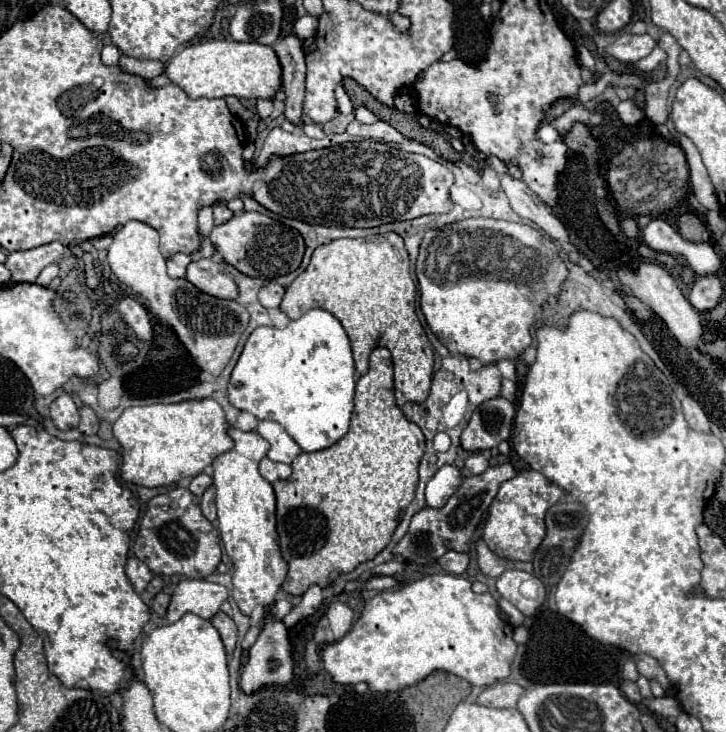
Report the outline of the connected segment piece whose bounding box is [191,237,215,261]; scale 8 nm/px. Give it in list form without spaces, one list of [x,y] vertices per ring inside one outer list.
[[[203,237],[201,249],[197,249],[197,253],[191,253],[191,259],[193,259],[193,261],[199,261],[199,259],[203,259],[203,257],[211,257],[213,253],[215,253],[213,243],[211,243],[207,237]]]

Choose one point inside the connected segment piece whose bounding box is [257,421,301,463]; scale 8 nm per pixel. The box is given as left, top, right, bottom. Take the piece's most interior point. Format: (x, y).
(283, 449)

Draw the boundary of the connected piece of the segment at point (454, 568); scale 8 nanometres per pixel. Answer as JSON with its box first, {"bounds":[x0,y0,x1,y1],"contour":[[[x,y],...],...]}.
{"bounds":[439,551,469,575],"contour":[[[447,551],[447,553],[439,559],[439,565],[441,565],[447,573],[461,575],[461,573],[467,569],[467,565],[469,565],[469,555],[457,553],[457,551]]]}

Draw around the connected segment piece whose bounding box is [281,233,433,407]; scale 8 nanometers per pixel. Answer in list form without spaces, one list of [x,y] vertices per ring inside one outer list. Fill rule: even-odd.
[[[383,233],[383,235],[365,237],[365,239],[335,239],[313,251],[311,263],[307,265],[307,269],[299,273],[297,279],[287,287],[283,303],[281,303],[281,311],[287,313],[289,319],[297,319],[313,307],[333,313],[341,321],[341,325],[345,327],[351,339],[355,369],[359,375],[367,373],[369,353],[375,347],[387,347],[393,355],[397,405],[403,407],[407,401],[423,403],[429,395],[431,377],[433,377],[433,347],[425,335],[421,321],[417,319],[415,293],[417,289],[409,273],[409,255],[407,255],[403,237],[399,233]]]

